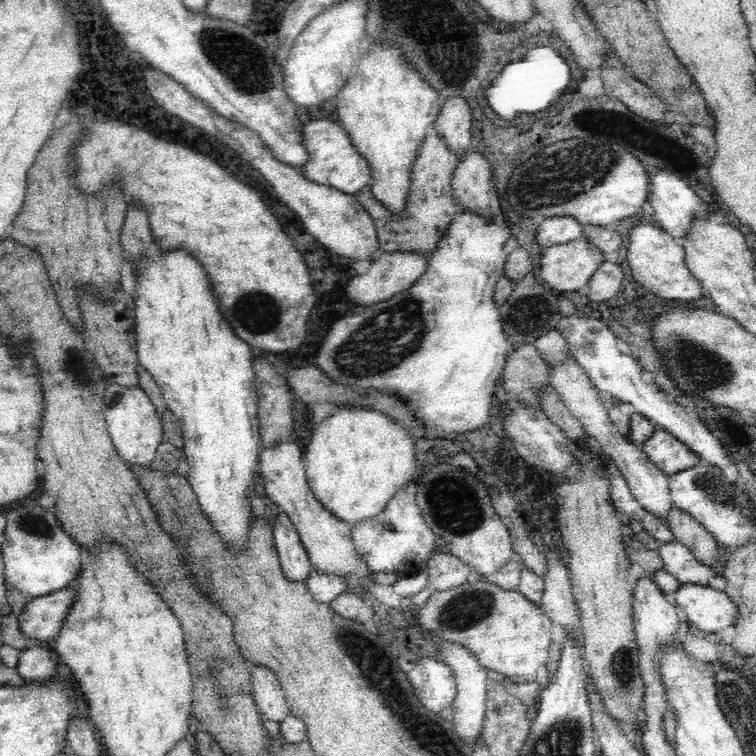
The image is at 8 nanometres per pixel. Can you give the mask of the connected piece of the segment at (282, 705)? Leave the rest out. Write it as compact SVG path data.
M253 663L249 668L249 695L270 720L282 722L290 713L278 675L270 665Z

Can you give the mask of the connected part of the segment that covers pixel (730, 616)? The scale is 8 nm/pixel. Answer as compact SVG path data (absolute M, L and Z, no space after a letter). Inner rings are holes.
M698 583L682 585L676 592L674 602L695 628L708 634L720 633L738 622L740 607L725 591Z

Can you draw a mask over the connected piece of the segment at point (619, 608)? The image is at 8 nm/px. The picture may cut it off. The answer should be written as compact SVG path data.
M586 432L579 441L569 438L567 442L572 464L568 464L563 480L556 486L554 494L558 508L558 527L561 538L568 550L568 567L570 567L573 597L577 604L580 627L584 639L585 659L589 667L591 684L595 688L599 706L622 729L622 734L631 735L643 732L644 698L646 683L640 667L640 648L636 642L636 627L633 621L633 589L628 578L630 557L628 545L624 542L622 518L613 500L613 479L606 468L609 458L602 452L598 442Z

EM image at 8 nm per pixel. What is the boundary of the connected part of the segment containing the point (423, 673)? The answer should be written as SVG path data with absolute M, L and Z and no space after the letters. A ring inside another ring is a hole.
M439 654L418 658L407 673L420 701L428 709L439 712L452 705L457 693L455 676Z

